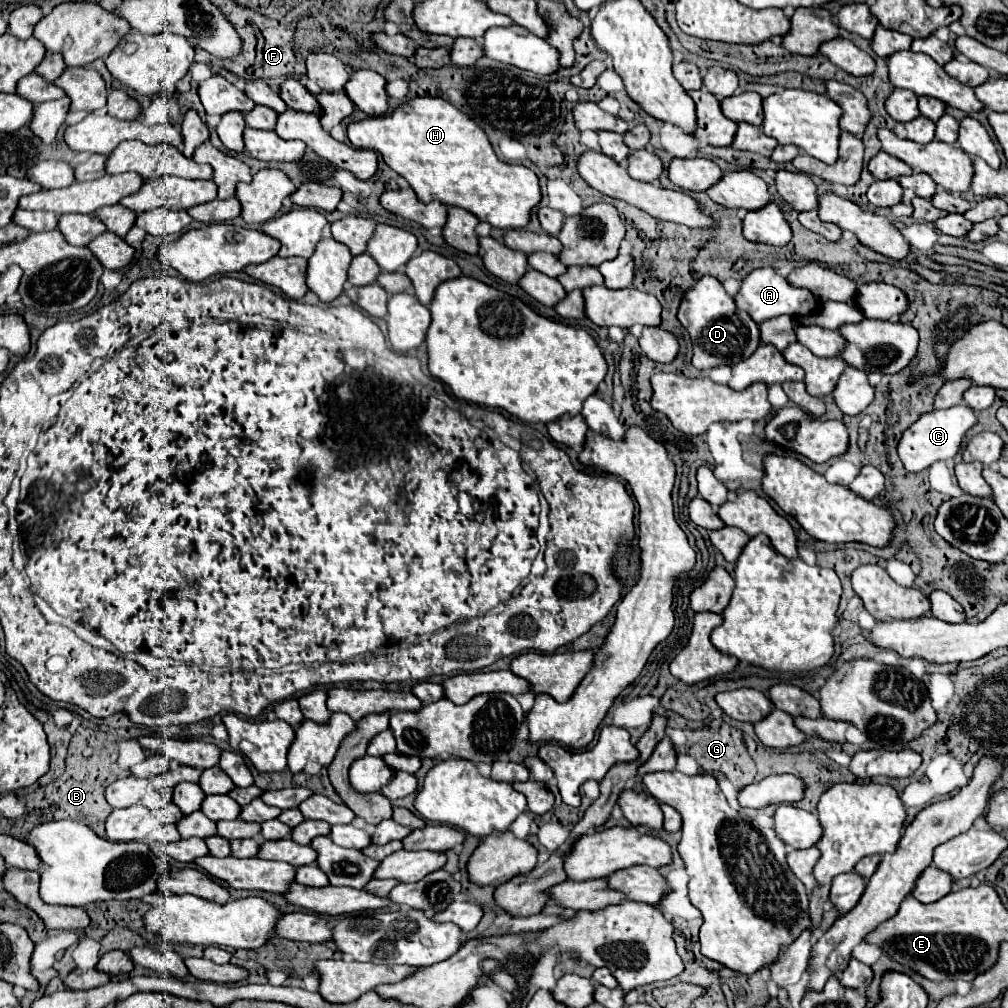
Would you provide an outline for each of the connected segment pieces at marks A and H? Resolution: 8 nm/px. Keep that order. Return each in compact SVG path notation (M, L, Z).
M772 267L754 269L742 281L740 293L738 293L738 297L734 297L734 301L736 301L736 307L742 309L742 311L746 311L758 325L762 321L768 321L768 319L780 317L780 315L790 315L794 319L802 319L802 317L820 313L820 307L822 307L822 301L818 297L814 297L808 289L800 289L800 287L790 285L786 281L786 277L778 275L776 269L772 269Z
M414 97L388 115L370 117L348 125L348 139L354 147L372 149L382 155L390 169L402 175L416 191L422 203L440 201L444 205L456 205L474 213L480 221L488 221L498 229L522 229L530 223L532 209L540 203L538 175L524 165L510 165L496 157L486 133L462 111L444 101L442 97Z

